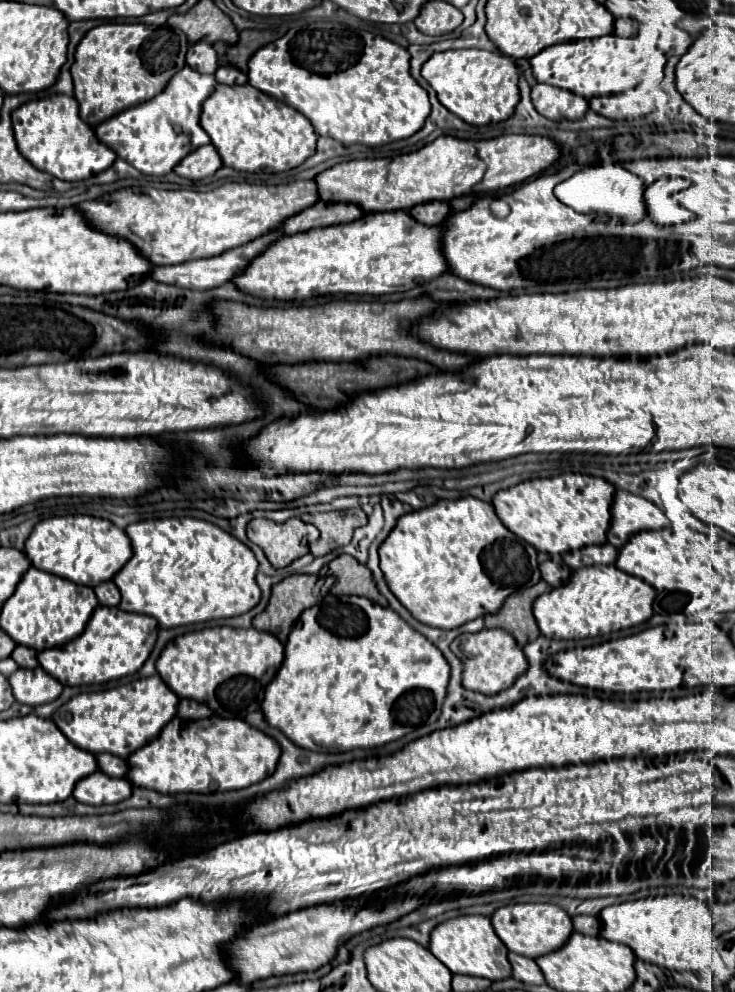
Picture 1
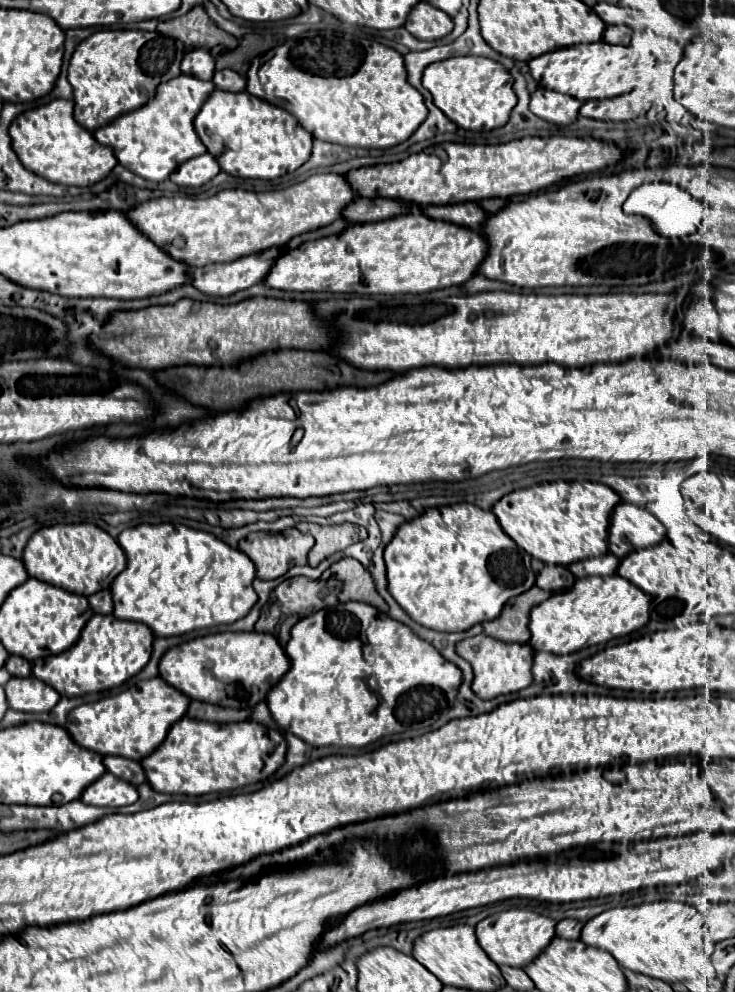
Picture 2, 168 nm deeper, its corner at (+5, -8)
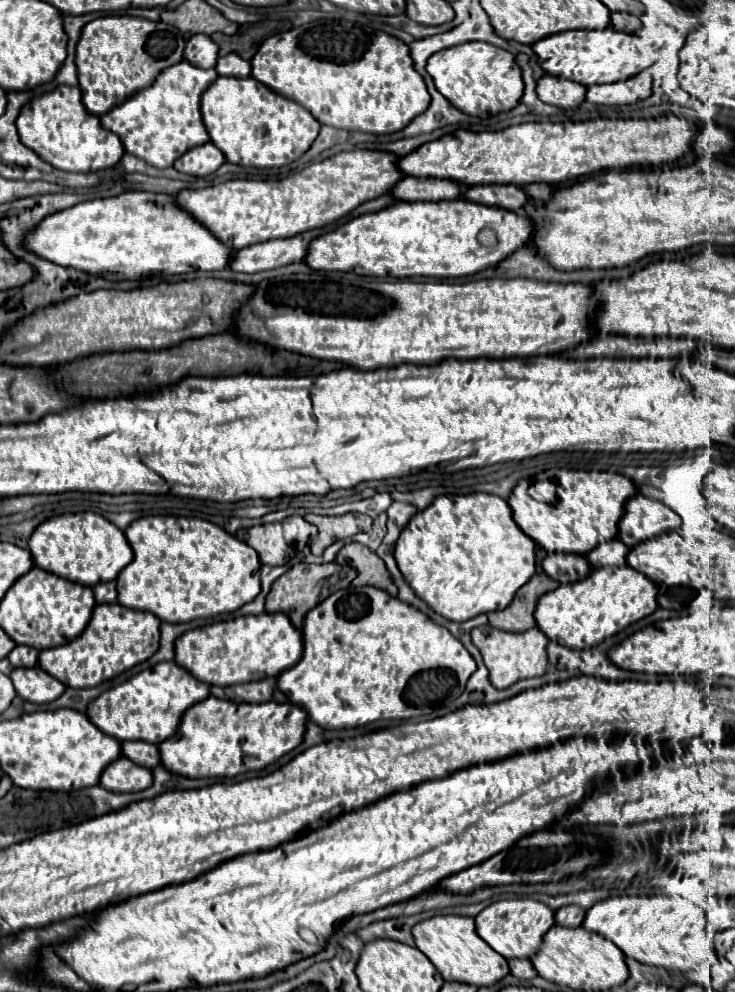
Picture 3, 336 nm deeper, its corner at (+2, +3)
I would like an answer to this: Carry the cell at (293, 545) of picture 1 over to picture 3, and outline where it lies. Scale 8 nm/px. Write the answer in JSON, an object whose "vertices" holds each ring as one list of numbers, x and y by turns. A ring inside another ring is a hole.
{"vertices":[[282,523,256,525,246,531,244,541,256,549,258,557,266,565,284,565,286,561,286,541,282,535]]}

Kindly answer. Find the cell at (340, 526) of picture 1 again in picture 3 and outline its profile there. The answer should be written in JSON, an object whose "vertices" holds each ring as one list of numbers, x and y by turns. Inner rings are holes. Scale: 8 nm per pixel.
{"vertices":[[348,513,348,515,340,515,340,517,306,515,304,519,318,527,318,537,316,537,314,545,310,547,314,555,322,555,324,549,326,549,328,545,332,545,334,541,344,539,344,537,352,537,354,533,358,533,356,517,354,517,352,513]]}

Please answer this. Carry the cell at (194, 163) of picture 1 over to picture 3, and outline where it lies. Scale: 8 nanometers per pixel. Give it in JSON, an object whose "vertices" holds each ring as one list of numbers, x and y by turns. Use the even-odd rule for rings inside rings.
{"vertices":[[208,141,204,145,198,145,198,147,186,151,174,163,174,169,188,173,188,175,194,175,194,177,204,177,204,175,214,173,224,161,226,161,224,153,214,143]]}

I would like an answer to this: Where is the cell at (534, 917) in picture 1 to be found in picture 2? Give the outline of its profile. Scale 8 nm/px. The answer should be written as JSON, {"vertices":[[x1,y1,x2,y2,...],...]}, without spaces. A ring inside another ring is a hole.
{"vertices":[[505,910,481,920,475,926,477,932,477,940,481,944,481,948,487,952,487,956,495,962,495,964,507,964,517,968,527,966,533,958,537,958,547,946,549,942,555,938,555,920,547,918,543,914,531,912,531,910]]}

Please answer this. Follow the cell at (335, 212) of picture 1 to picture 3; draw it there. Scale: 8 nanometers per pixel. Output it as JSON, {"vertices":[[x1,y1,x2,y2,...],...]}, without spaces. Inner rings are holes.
{"vertices":[[404,177,392,189,392,195,400,201,440,201,440,199,458,199,464,187,456,181,432,179,432,177]]}

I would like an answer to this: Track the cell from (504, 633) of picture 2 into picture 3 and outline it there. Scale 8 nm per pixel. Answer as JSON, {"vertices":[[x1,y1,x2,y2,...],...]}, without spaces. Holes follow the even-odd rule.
{"vertices":[[546,573,534,575,532,581,524,585,520,593,516,593,516,597,512,599,512,605,508,605,504,611,494,611,488,615,490,625,502,631,528,631,536,627,534,609,536,609,538,599,544,593,554,591,558,585,560,583,550,579]]}

